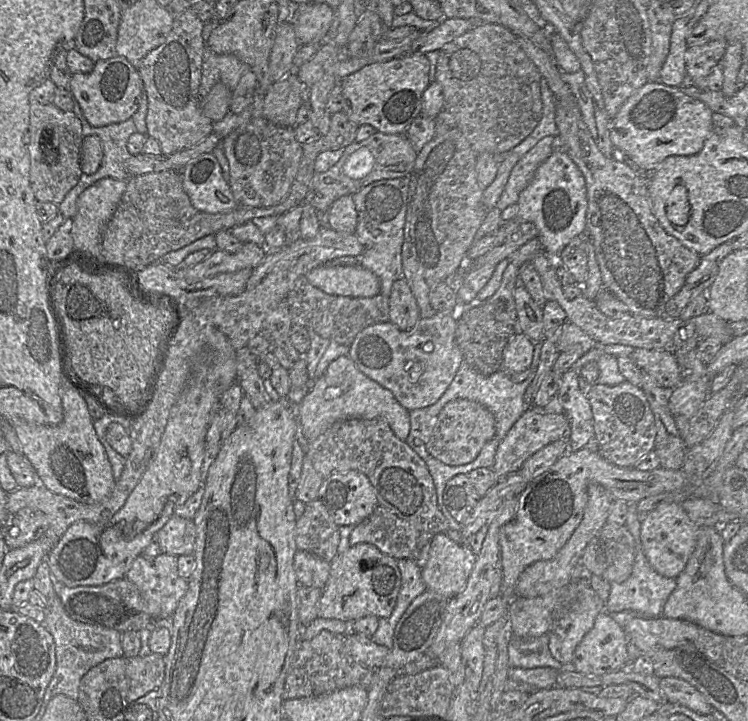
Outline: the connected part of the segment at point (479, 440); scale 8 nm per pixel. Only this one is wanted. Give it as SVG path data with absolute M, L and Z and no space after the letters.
M458 398L445 404L439 412L426 444L428 453L444 464L459 466L472 462L487 441L495 435L493 414L483 405Z

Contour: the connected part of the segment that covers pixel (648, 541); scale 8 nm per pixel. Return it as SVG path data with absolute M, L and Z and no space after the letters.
M663 503L643 515L640 539L651 567L666 578L677 578L696 548L698 528L680 503Z

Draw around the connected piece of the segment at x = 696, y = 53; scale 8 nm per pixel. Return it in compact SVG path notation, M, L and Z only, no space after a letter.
M714 40L690 46L685 52L686 75L701 90L707 90L707 78L724 55L726 41Z

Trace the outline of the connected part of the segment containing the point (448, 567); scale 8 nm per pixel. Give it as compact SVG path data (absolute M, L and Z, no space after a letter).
M446 533L433 535L428 560L422 568L422 578L426 588L447 598L457 595L464 589L476 557L469 547L454 541Z

